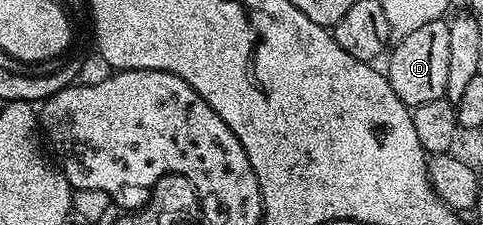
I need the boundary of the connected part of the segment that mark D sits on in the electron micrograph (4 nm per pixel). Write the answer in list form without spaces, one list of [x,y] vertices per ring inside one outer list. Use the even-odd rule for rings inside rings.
[[[446,18],[429,21],[421,29],[402,36],[399,43],[390,48],[391,60],[385,66],[385,74],[393,93],[406,107],[415,108],[429,101],[437,101],[447,94],[449,81],[449,22]]]

